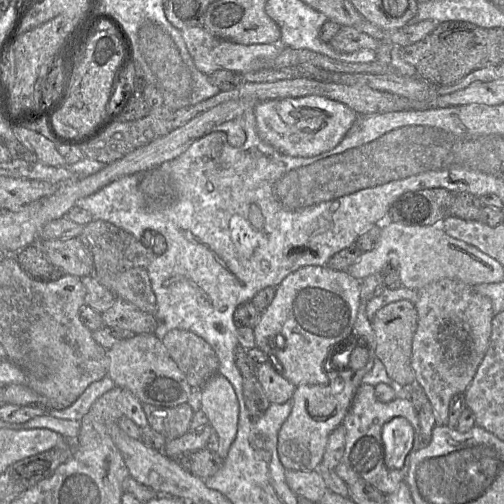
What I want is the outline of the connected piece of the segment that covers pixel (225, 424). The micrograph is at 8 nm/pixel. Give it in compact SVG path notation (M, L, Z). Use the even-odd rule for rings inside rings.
M216 374L199 392L200 409L219 437L220 446L217 453L225 459L238 429L239 403L234 388L224 376Z

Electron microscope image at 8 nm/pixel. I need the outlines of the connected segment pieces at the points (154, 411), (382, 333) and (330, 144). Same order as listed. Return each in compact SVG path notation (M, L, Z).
M187 403L173 408L157 407L150 404L142 406L149 426L161 433L167 440L180 437L190 430L194 411Z
M399 300L382 307L372 319L376 341L376 356L384 364L388 376L398 386L411 386L416 381L411 365L411 354L417 324L417 310L409 300Z
M317 95L260 101L253 110L261 139L293 157L313 157L333 149L359 117L347 105Z

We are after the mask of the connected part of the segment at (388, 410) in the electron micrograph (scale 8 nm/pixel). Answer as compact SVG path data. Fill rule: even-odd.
M361 383L341 424L345 427L345 450L339 464L334 469L335 473L346 484L363 479L384 495L393 493L399 484L405 481L412 455L421 448L420 424L411 400L395 398L390 402L380 402L375 396L374 386ZM398 417L406 419L412 426L414 439L403 466L392 469L385 463L383 427L386 423Z

